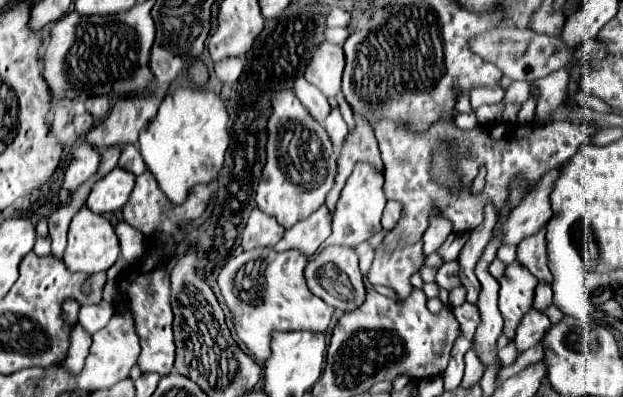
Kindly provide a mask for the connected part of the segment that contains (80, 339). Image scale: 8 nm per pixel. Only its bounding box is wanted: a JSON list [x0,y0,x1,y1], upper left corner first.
[64,324,92,376]

